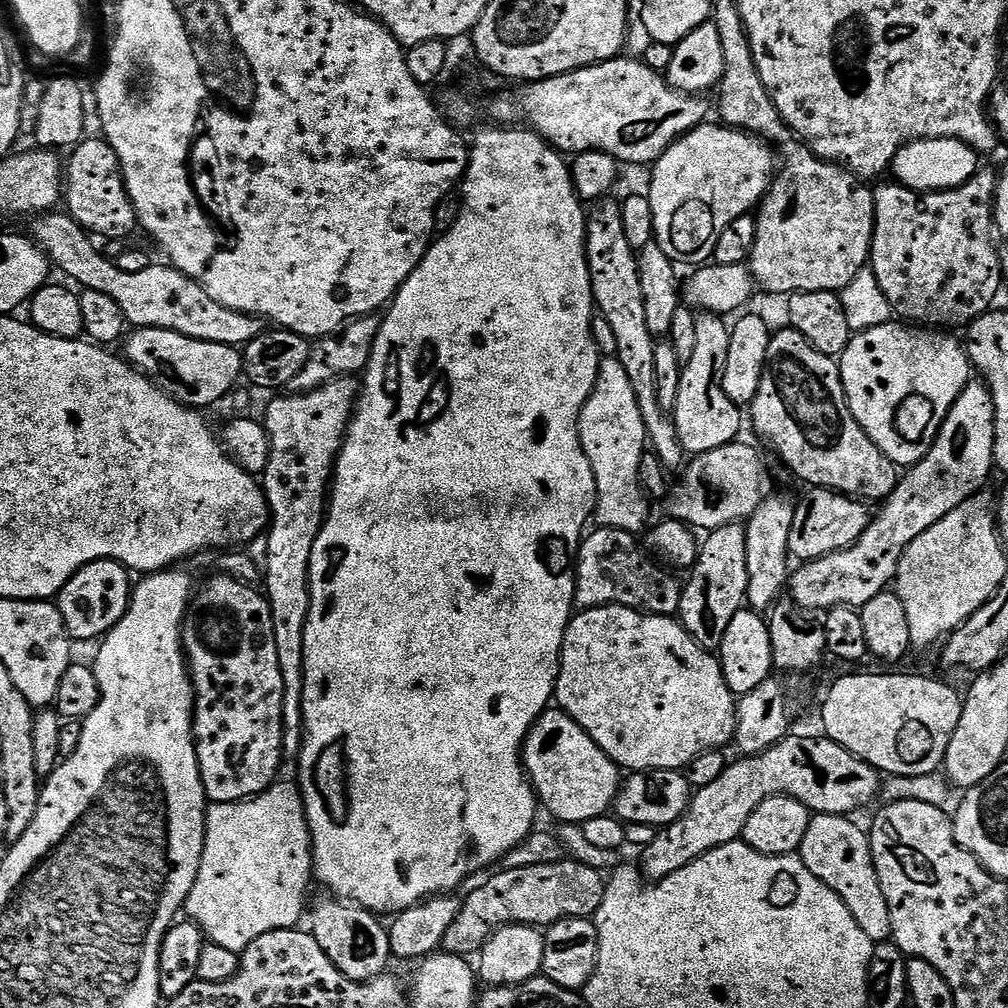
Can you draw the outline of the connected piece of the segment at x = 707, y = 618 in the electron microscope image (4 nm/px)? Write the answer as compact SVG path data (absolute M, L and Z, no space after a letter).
M743 523L731 524L715 528L713 532L703 537L696 553L696 562L690 569L692 577L683 581L682 602L678 619L684 629L695 638L703 648L709 650L719 649L722 638L726 638L726 630L738 614L745 607L747 601L747 566L746 566L746 534L747 530Z

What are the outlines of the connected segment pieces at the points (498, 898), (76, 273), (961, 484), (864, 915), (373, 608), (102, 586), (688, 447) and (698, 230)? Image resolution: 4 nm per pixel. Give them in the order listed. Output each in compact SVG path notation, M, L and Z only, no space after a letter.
M565 858L548 865L526 866L524 869L496 870L485 884L480 884L468 897L463 897L458 914L446 930L443 951L465 958L479 953L493 932L507 924L530 924L547 930L563 920L595 917L602 906L605 877L598 869Z
M53 210L37 215L31 224L31 239L47 253L49 261L55 267L57 264L70 279L77 280L81 289L98 291L112 298L133 329L165 328L190 338L233 346L247 345L252 339L258 338L262 331L261 321L257 317L230 310L222 306L222 302L214 302L214 298L210 298L208 291L197 280L191 280L167 263L154 262L138 274L118 270L115 259L111 255L103 256L92 245L93 237L86 234L84 227L67 211Z
M969 382L950 414L946 414L926 458L911 465L905 471L908 473L897 479L896 489L879 505L880 512L878 508L868 529L848 548L801 563L800 569L791 573L791 599L809 610L841 606L859 610L870 598L885 591L895 581L899 559L910 542L983 489L980 487L994 472L995 437L996 415L990 390L983 382Z
M813 815L798 855L814 878L830 886L830 890L846 902L846 910L854 914L854 922L858 922L858 930L864 931L866 938L888 942L892 940L890 906L878 882L869 833L865 829L863 832L854 821L846 816Z
M524 126L491 127L485 132L478 133L476 141L471 141L468 171L464 173L462 181L464 201L460 204L460 213L457 214L456 221L449 226L448 233L441 240L439 237L429 247L428 253L421 258L420 265L412 271L410 278L406 278L406 282L396 291L396 295L392 297L383 313L372 357L362 376L362 391L358 396L356 410L351 424L348 425L348 434L344 438L344 444L340 447L340 456L336 459L334 479L330 485L330 499L326 504L324 525L314 542L314 554L310 554L310 578L308 581L310 582L312 605L304 635L304 740L300 744L298 757L298 763L300 763L298 783L304 799L304 813L308 818L308 829L312 831L314 880L317 885L321 884L322 887L329 888L332 891L329 893L333 897L351 900L353 904L361 904L368 911L377 914L404 912L410 906L428 899L429 896L455 893L457 891L455 888L463 880L470 879L475 872L499 865L503 857L518 847L537 827L538 797L522 763L524 742L528 739L528 731L533 728L540 715L549 711L556 694L556 679L560 673L560 651L564 645L564 635L568 624L574 615L576 602L576 558L580 555L580 546L586 535L586 529L589 527L589 525L587 526L588 520L590 524L596 510L594 470L590 466L590 458L586 458L586 454L582 450L580 441L582 406L586 406L586 402L594 390L602 359L592 333L594 305L590 270L586 258L586 222L588 221L586 208L579 194L574 190L569 161L557 152L547 140Z
M95 560L82 566L82 570L78 570L70 582L66 582L58 597L58 607L73 641L99 641L122 619L134 587L133 581L128 581L128 576L129 569L117 560Z
M701 311L696 318L694 326L694 354L690 359L683 361L682 386L678 386L678 402L674 419L678 438L682 442L685 453L699 454L718 450L718 446L726 446L737 439L740 432L741 409L733 400L726 398L726 390L722 390L720 376L726 366L726 354L730 354L730 328L723 315L716 315L712 312Z
M705 122L691 128L685 136L679 136L651 165L652 181L647 197L650 210L654 210L654 243L662 246L664 253L677 266L708 264L722 230L726 230L734 218L749 215L759 205L774 175L774 152L765 141L738 128L730 128L720 122L712 123Z

